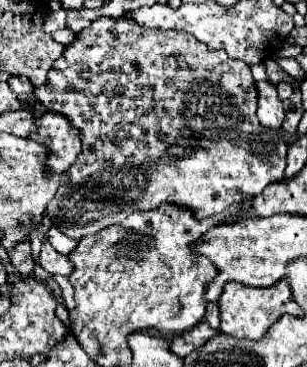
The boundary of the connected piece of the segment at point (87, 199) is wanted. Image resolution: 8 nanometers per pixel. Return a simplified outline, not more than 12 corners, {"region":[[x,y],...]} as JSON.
{"region":[[113,16],[35,88],[81,130],[47,214],[199,218],[285,178],[241,60]]}

